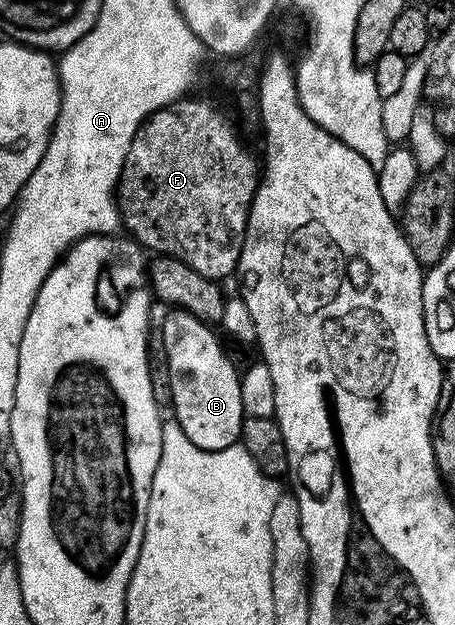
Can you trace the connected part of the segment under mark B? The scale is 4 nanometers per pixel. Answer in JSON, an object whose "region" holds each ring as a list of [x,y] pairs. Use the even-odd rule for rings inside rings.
{"region":[[[177,308],[162,322],[160,337],[164,340],[168,372],[172,376],[173,421],[184,428],[184,436],[205,450],[223,450],[235,445],[242,437],[242,405],[240,374],[222,351],[215,331],[196,316]]]}

